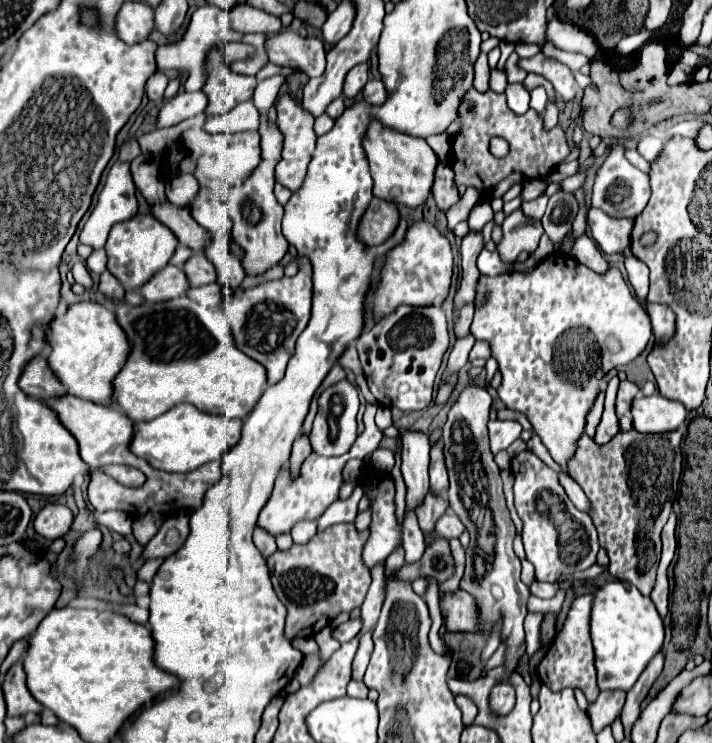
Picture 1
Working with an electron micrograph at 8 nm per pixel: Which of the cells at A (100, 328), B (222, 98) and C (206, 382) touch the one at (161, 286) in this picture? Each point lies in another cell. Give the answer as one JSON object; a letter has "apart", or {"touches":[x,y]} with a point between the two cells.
{"A":"apart","B":"apart","C":{"touches":[164,300]}}

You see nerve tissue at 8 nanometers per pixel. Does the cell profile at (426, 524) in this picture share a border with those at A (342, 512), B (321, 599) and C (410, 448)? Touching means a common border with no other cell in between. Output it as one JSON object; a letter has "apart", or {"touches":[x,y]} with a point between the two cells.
{"A":"apart","B":"apart","C":{"touches":[422,501]}}

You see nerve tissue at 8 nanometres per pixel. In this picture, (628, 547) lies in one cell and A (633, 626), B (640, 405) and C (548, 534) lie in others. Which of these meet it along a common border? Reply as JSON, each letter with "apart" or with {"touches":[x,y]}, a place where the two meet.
{"A":{"touches":[633,585]},"B":{"touches":[658,432]},"C":{"touches":[595,529]}}

